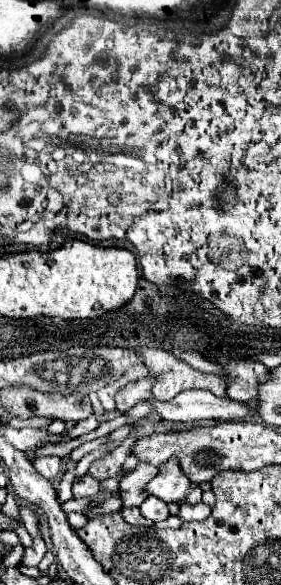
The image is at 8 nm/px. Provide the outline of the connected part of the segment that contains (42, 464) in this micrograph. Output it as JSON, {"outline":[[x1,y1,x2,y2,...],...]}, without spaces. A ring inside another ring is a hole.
{"outline":[[57,456,37,458,37,460,33,460,33,468,35,468,41,476,45,476,47,480,51,480,51,478,55,478,55,476,61,472,61,458,57,458]]}

